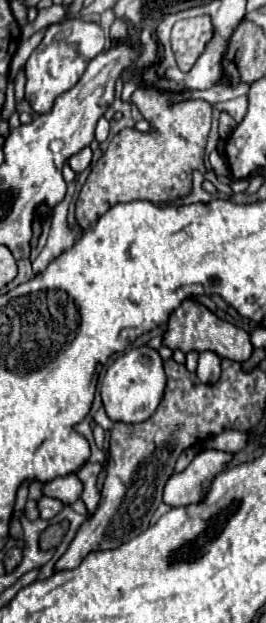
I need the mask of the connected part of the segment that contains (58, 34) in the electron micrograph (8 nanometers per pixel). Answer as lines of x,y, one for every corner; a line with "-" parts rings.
65,18
63,22
47,26
41,44
33,50
25,64
25,100
37,114
51,112
55,98
77,84
89,60
93,60
103,48
105,32
97,22
87,22
83,18

